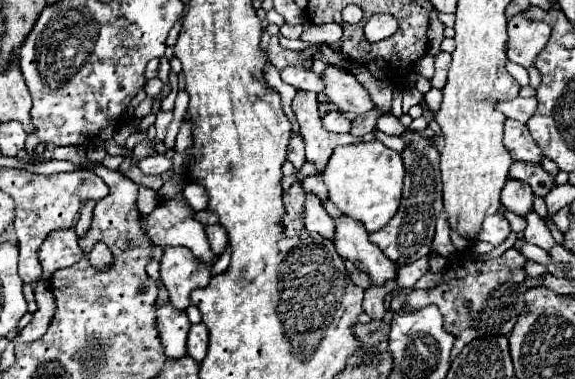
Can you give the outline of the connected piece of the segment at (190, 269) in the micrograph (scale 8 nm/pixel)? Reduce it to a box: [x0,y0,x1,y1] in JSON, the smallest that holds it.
[161,247,211,309]

